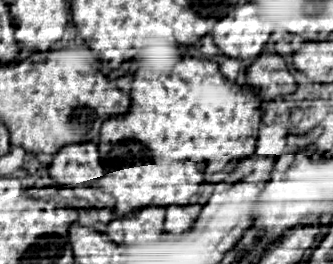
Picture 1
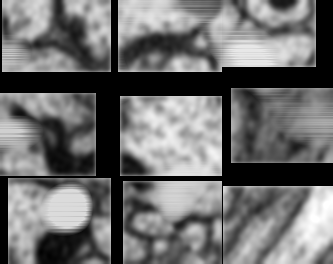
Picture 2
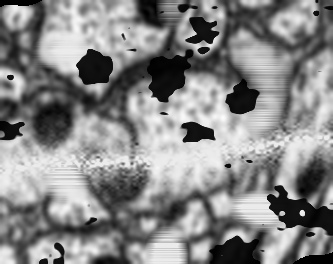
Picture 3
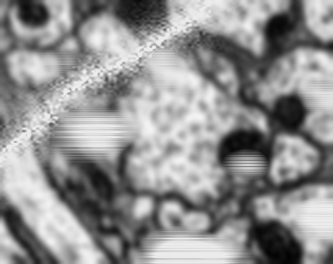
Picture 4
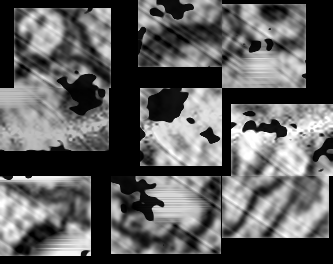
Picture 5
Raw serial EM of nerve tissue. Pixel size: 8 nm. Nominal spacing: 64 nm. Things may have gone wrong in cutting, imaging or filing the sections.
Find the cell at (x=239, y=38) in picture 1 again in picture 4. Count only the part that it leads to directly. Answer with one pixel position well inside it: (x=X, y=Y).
(x=112, y=44)

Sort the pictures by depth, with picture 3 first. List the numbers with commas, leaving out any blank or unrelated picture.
3, 5, 1, 2, 4

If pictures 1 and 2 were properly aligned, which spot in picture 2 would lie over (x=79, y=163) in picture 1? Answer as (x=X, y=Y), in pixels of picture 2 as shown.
(x=28, y=159)

